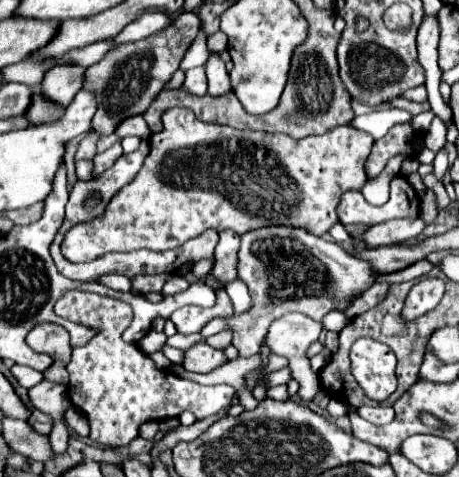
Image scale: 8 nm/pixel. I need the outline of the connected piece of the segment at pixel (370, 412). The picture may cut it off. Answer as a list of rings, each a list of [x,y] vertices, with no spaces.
[[[379,405],[379,407],[359,407],[359,409],[361,409],[359,415],[361,415],[365,421],[373,423],[373,425],[387,425],[387,423],[391,423],[391,421],[395,419],[393,407],[383,407],[383,405]]]

